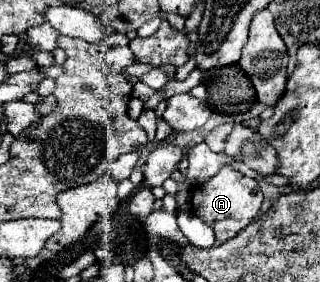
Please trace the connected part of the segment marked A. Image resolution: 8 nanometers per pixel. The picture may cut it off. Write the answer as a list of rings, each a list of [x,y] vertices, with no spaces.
[[[222,166],[210,182],[192,190],[192,208],[208,226],[212,226],[218,242],[226,242],[234,238],[242,228],[246,228],[258,216],[260,206],[262,190],[258,180],[240,174],[232,166]]]

